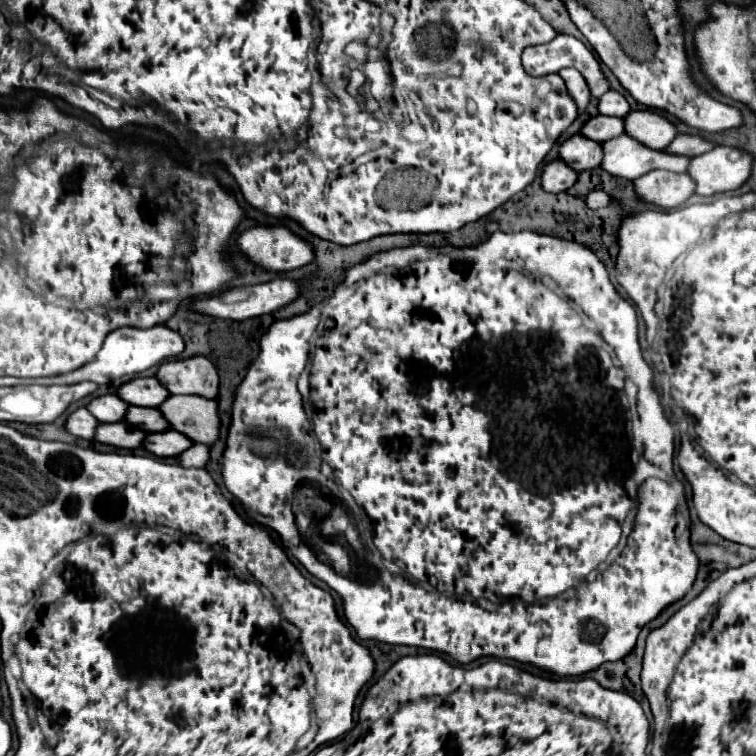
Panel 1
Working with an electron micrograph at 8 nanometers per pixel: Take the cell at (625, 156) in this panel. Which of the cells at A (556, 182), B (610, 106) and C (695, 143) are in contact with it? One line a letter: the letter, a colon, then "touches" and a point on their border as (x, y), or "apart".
A: apart
B: apart
C: touches (676, 154)

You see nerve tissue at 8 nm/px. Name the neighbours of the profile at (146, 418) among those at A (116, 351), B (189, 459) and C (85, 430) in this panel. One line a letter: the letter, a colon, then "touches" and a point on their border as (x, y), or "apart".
A: apart
B: apart
C: apart

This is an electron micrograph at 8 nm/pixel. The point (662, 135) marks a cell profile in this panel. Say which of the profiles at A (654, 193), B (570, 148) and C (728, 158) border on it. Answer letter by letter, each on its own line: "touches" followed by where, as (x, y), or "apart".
A: apart
B: apart
C: apart

